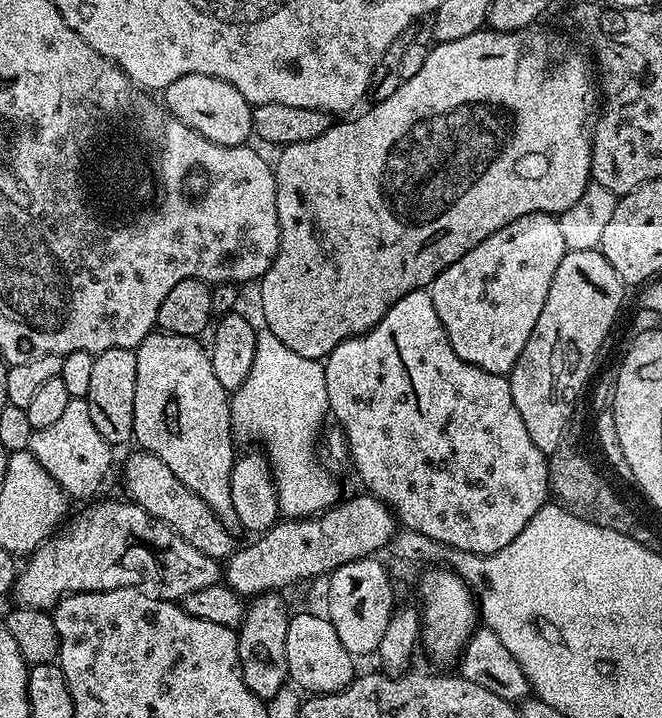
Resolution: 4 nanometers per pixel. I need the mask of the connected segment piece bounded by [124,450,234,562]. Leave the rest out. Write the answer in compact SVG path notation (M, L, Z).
M136 450L124 464L124 488L128 491L126 496L131 503L142 506L142 510L146 510L163 524L168 524L178 535L186 538L186 542L198 546L202 554L211 556L217 562L232 555L233 533L228 532L226 526L222 526L222 522L218 522L214 510L210 510L210 506L206 506L206 502L202 502L198 494L194 494L189 488L182 486L178 478L174 478L170 466L166 466L162 458L143 450Z

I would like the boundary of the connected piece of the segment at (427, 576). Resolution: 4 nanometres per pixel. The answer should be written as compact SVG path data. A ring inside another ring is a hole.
M434 566L425 569L420 580L421 641L423 649L436 660L452 661L463 651L478 622L476 600L471 588L457 573Z

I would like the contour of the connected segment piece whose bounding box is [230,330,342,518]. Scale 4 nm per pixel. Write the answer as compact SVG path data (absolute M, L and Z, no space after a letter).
M257 331L254 366L250 366L246 382L231 393L230 403L233 437L264 443L262 448L272 465L281 517L314 516L341 502L340 484L320 465L318 451L325 431L324 419L327 421L330 416L326 374L321 361L294 354L294 350L290 350L286 342L278 342L272 332Z

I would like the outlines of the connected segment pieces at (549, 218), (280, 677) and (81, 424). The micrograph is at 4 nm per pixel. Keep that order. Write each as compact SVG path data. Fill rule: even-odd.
M531 212L506 222L502 230L494 230L490 238L482 238L474 250L466 250L458 262L439 272L432 279L430 295L454 354L499 376L511 372L522 346L530 342L554 270L567 251L559 219L547 212Z
M279 591L261 592L244 609L244 621L241 622L238 638L238 658L242 666L242 678L246 686L259 700L270 701L289 683L288 663L286 662L286 630L290 611L284 605Z
M73 398L64 413L46 430L32 434L30 445L32 457L44 467L46 474L58 482L58 486L69 497L88 496L104 480L108 467L112 464L113 445L107 444L98 434L94 422L90 419L90 406L87 399Z

